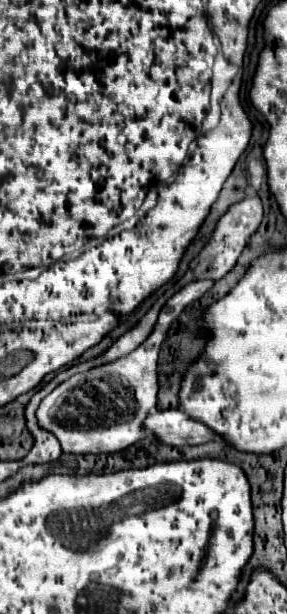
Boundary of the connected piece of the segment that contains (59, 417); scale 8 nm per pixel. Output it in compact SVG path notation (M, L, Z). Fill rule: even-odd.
M195 280L181 288L167 304L161 308L159 320L151 336L131 354L91 368L87 372L75 374L73 378L59 384L39 406L37 418L39 424L57 436L63 452L67 454L107 454L121 452L135 442L147 438L143 420L151 410L157 408L159 378L157 378L157 360L161 344L177 320L177 316L195 300L199 300L215 282L213 280Z

